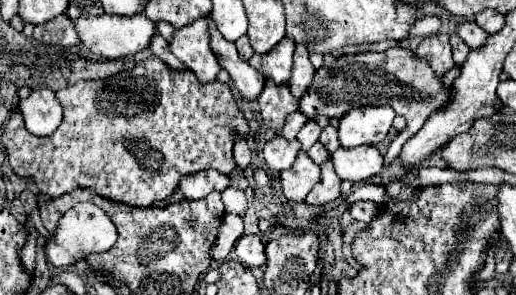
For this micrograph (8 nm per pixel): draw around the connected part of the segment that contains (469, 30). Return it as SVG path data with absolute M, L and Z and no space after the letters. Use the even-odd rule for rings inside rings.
M464 22L464 24L460 24L458 30L456 30L456 34L458 34L472 50L482 48L482 46L486 44L486 40L488 40L488 32L482 30L476 22Z

